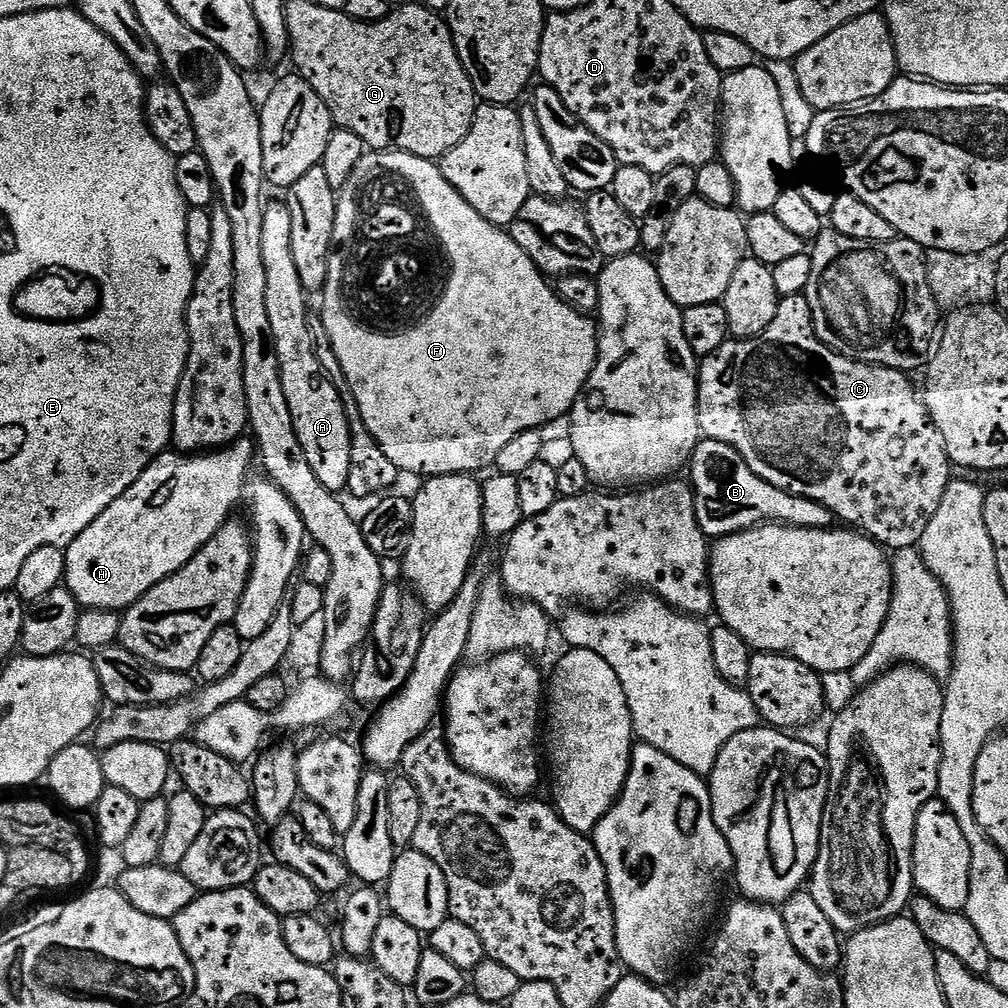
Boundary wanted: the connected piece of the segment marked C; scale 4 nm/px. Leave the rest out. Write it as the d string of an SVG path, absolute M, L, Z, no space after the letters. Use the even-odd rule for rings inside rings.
M807 295L783 297L778 306L778 314L774 314L774 322L762 330L760 336L751 336L749 340L730 338L714 354L703 357L698 364L696 382L696 405L698 406L698 426L701 433L709 440L726 442L737 454L770 486L778 486L778 490L786 490L791 496L810 498L826 510L830 510L837 521L843 522L849 529L862 532L875 540L877 544L888 550L897 548L916 548L922 534L926 534L926 526L930 526L930 518L938 514L938 506L946 494L950 481L953 479L953 465L948 458L938 430L928 419L928 407L924 405L921 393L911 384L905 373L893 368L879 368L876 364L860 364L827 348L819 338L812 325L812 315Z

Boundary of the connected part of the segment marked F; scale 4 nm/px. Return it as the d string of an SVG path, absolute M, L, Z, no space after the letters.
M365 151L364 156L358 162L358 166L354 166L354 174L350 174L350 178L345 182L344 187L339 189L336 198L332 253L328 255L328 280L322 289L323 296L324 305L322 305L322 311L324 313L326 334L334 346L334 354L338 354L338 362L342 362L342 370L350 382L351 399L353 401L356 400L355 411L362 418L366 430L370 430L370 434L378 442L382 454L386 454L386 458L390 458L390 462L394 462L394 466L398 466L401 473L408 474L408 472L413 472L414 475L420 476L419 478L480 474L483 468L491 469L498 458L498 450L503 450L512 439L518 438L518 434L522 434L526 430L540 429L544 424L554 421L559 416L569 415L572 407L576 404L576 399L584 391L584 384L590 378L590 374L596 365L597 325L593 321L591 324L588 321L591 319L585 313L574 310L565 300L560 299L555 287L549 283L544 273L534 266L534 262L526 254L526 250L522 250L522 246L518 246L518 242L514 242L512 235L505 231L505 229L498 228L495 224L486 222L486 218L482 218L482 214L478 214L478 210L474 210L474 206L470 206L470 202L466 202L466 198L462 198L462 194L458 194L458 190L454 190L454 186L450 186L450 182L446 182L446 178L442 178L442 170L437 161L418 158L409 152Z

